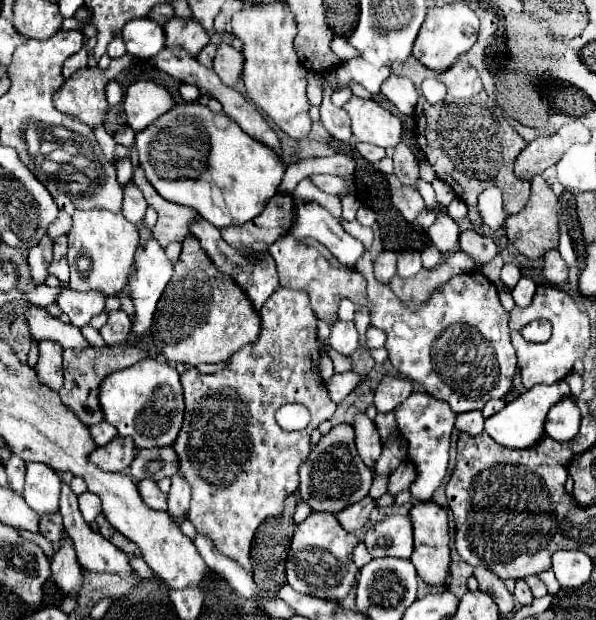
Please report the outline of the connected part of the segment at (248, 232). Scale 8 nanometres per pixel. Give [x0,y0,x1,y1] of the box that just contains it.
[221,194,295,252]

